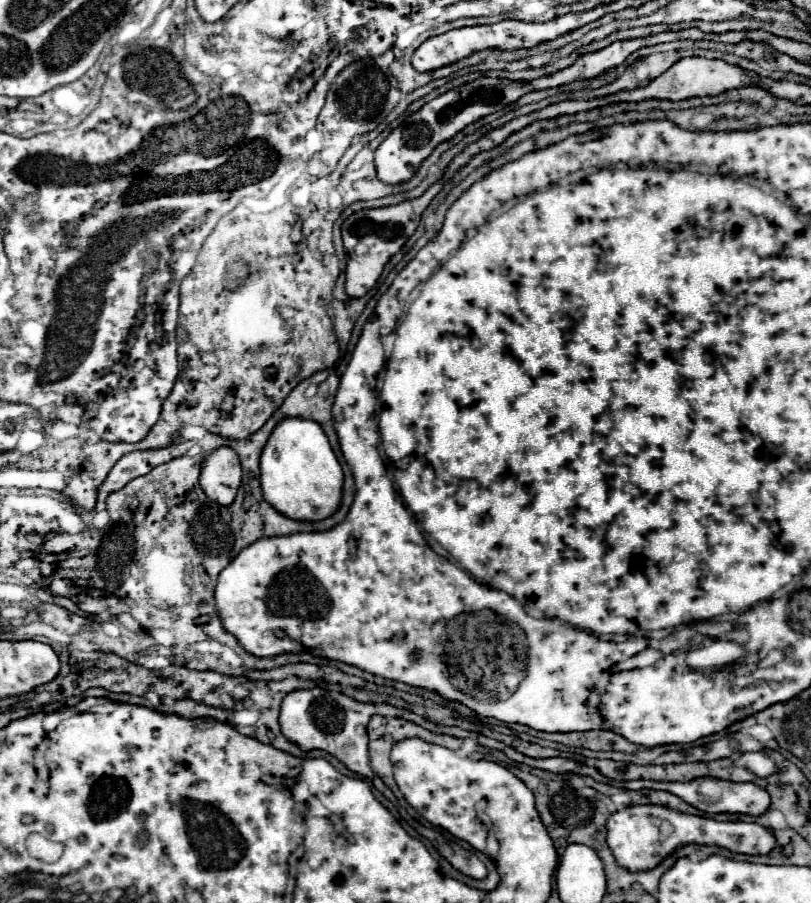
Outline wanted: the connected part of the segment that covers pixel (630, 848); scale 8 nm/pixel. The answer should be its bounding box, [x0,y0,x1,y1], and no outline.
[606,804,776,872]

